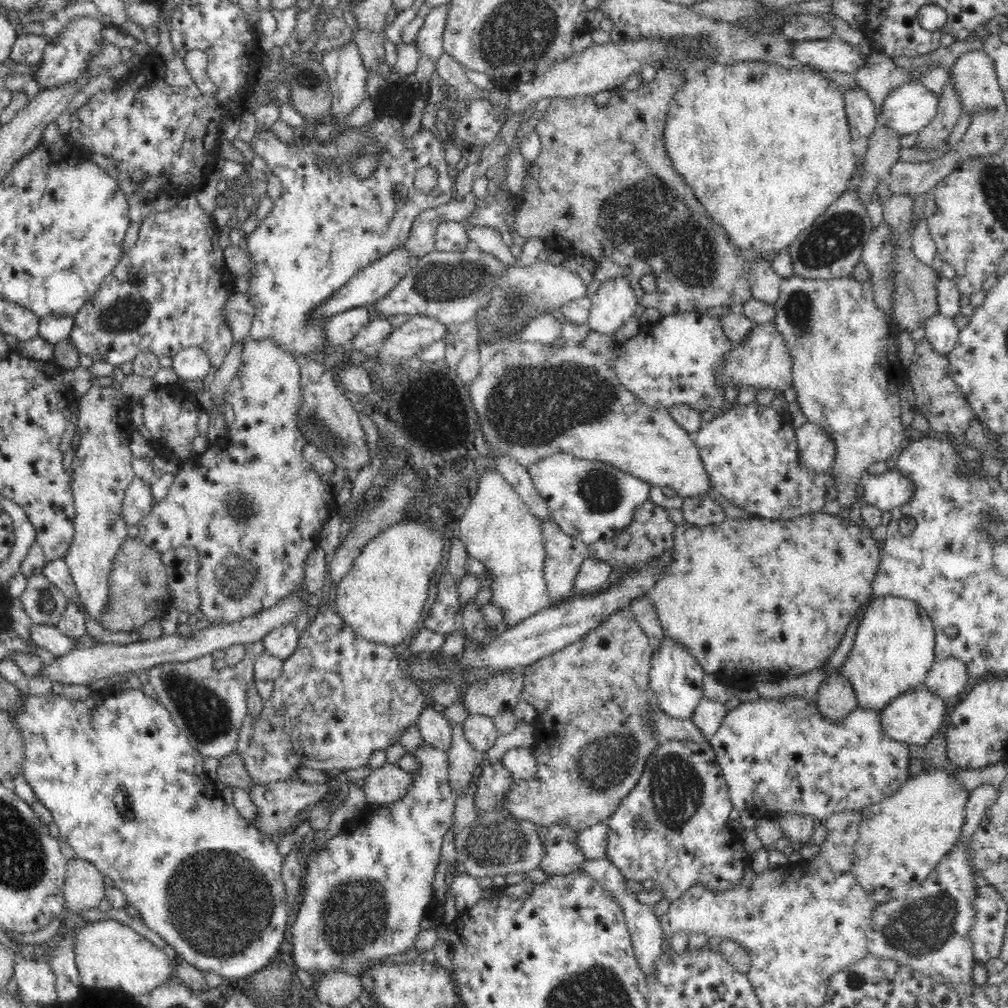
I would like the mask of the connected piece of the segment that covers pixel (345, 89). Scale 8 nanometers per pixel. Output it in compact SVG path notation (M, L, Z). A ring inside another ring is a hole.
M350 40L340 50L323 54L321 64L331 87L332 116L340 118L350 114L368 97L369 71L364 67L358 46Z

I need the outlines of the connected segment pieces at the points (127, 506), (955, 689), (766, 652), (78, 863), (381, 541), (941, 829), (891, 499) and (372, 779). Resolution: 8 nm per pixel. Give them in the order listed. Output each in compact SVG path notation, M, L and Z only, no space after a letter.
M142 479L135 480L126 490L124 504L122 504L122 517L126 525L137 525L153 510L154 503L151 486Z
M957 658L934 661L922 686L938 698L950 698L960 694L968 684L967 666Z
M822 512L785 521L752 516L748 520L726 518L720 524L708 526L690 526L688 523L679 523L675 526L673 533L674 546L670 551L672 562L647 592L646 597L653 600L664 635L685 646L702 665L704 673L715 676L738 676L738 672L744 672L744 676L750 676L751 680L757 684L760 680L768 683L772 678L778 678L780 674L801 675L821 667L830 658L830 654L838 648L840 640L846 633L847 626L859 614L858 608L865 603L868 606L874 598L871 584L882 560L882 548L872 540L871 532L872 529L862 520L859 520L857 524L852 524L848 519Z
M76 856L67 860L63 886L64 910L80 913L96 908L105 897L103 878L104 874L89 860Z
M408 519L376 534L362 548L350 572L340 580L332 603L333 608L356 635L376 644L395 646L415 634L426 606L430 578L440 565L442 551L446 546L442 534L444 532L440 528L434 528L428 522L419 524L416 520Z
M945 769L909 777L894 794L882 802L866 807L861 812L862 824L850 868L855 874L857 884L863 888L865 894L881 905L904 898L912 887L922 884L961 837L965 804L969 794L969 790L957 782L955 774L948 773Z
M896 468L877 475L867 475L863 485L864 501L882 511L892 511L910 503L914 485Z
M394 764L376 768L365 779L361 789L365 792L369 807L374 804L390 804L405 796L411 787L413 776Z

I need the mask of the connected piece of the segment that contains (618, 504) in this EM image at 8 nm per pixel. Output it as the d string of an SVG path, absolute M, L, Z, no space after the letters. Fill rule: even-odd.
M558 452L530 464L529 475L562 532L590 545L626 530L640 504L650 500L652 485L607 462L584 460Z

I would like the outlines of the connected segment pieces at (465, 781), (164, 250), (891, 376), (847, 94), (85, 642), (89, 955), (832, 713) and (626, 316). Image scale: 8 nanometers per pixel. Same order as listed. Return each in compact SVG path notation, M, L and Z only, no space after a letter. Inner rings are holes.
M449 722L452 731L452 742L447 750L449 758L449 783L452 792L458 796L462 790L468 788L470 780L477 775L479 756L470 741L464 737L464 729Z
M194 193L178 199L178 204L166 212L147 216L134 246L123 253L118 266L106 276L95 296L73 315L75 323L68 339L78 354L119 367L124 362L133 362L138 353L151 352L159 359L172 358L182 349L197 346L209 356L211 365L218 368L235 344L221 312L226 299L234 292L234 279L225 265L225 250L220 247L219 238L220 230L214 218L200 207Z
M852 274L845 277L834 277L828 279L813 279L800 278L799 276L792 275L791 277L782 280L781 290L776 301L775 317L773 323L776 330L780 332L787 344L791 356L793 356L792 372L793 372L793 386L797 392L798 407L806 416L806 420L812 424L817 424L835 444L835 459L831 466L831 477L836 483L836 491L838 491L837 502L842 504L842 508L853 510L857 506L859 500L856 494L856 486L858 482L863 482L862 478L867 472L867 468L872 466L872 463L884 462L892 458L892 454L901 447L902 440L904 440L904 430L906 428L902 425L900 420L900 387L908 381L908 372L906 368L902 368L900 364L896 364L898 360L898 349L895 347L893 341L892 330L890 329L891 322L886 317L886 313L878 307L874 300L874 291L871 288L870 280L866 282L858 282Z
M861 87L843 90L845 111L854 140L873 134L878 124L877 113L870 95Z
M34 624L30 630L30 638L41 648L46 648L54 656L61 657L76 648L88 648L88 646L104 645L104 642L96 641L86 634L84 638L76 639L66 637L57 627Z
M115 919L87 924L75 936L76 965L86 988L118 988L126 994L144 994L167 982L175 972L164 951Z
M832 671L822 680L817 690L815 700L819 713L831 722L844 720L854 710L858 709L858 701L847 678Z
M613 278L602 284L591 297L591 309L587 324L592 332L614 334L634 316L638 301L628 280Z

